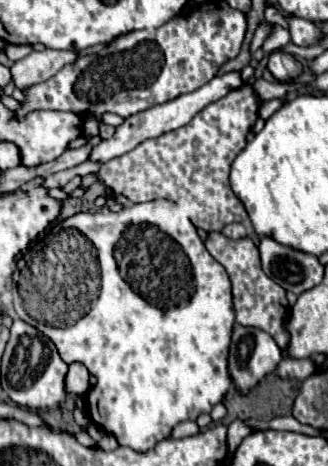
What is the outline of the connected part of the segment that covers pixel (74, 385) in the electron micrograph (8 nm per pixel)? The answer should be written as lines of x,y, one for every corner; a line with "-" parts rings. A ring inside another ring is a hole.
72,363
66,375
66,391
78,397
86,395
86,391
90,389
88,379
90,379
90,373
86,371
86,367
82,363

